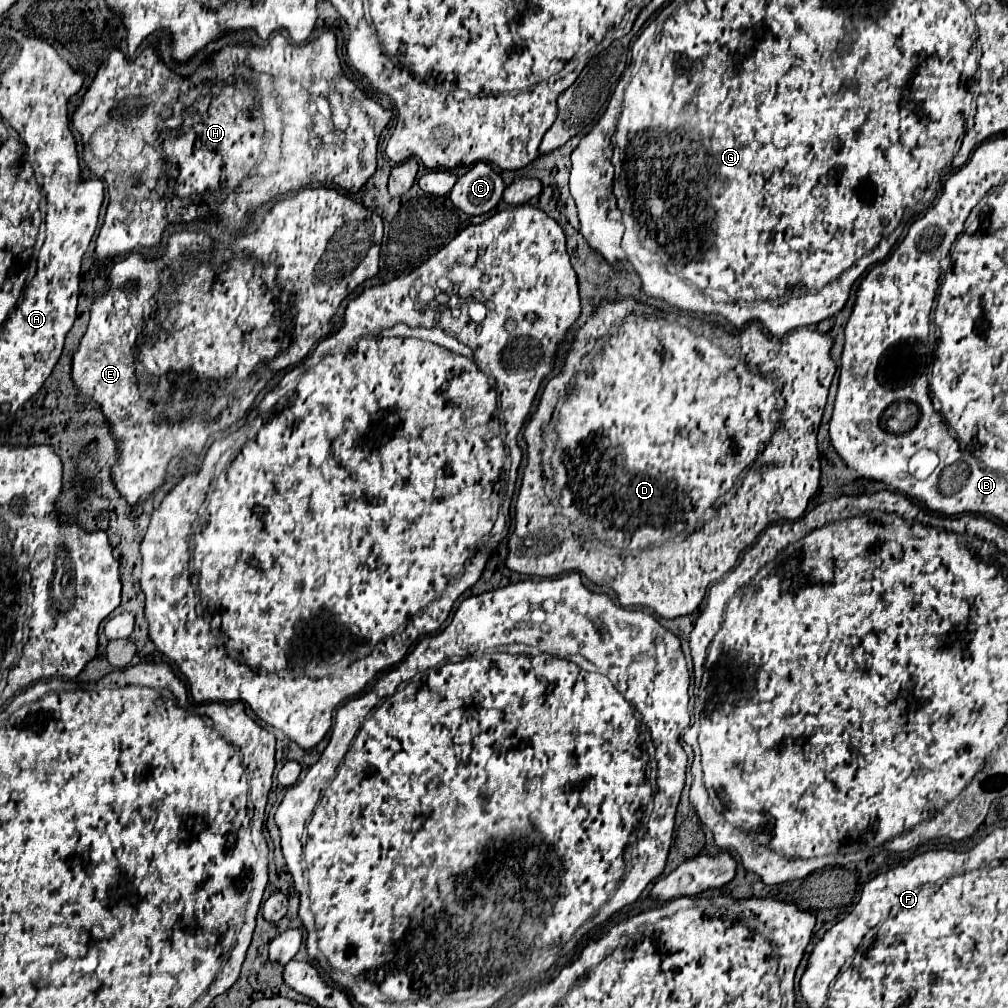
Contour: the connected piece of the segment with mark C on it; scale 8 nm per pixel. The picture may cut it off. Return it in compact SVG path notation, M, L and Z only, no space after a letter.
M479 162L457 180L451 190L451 202L465 214L477 216L493 210L503 190L501 176L487 162Z

